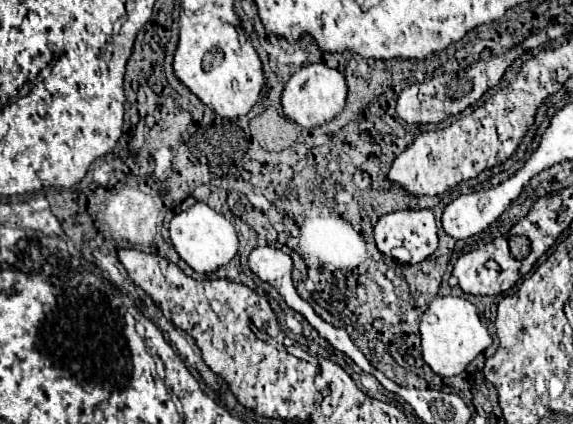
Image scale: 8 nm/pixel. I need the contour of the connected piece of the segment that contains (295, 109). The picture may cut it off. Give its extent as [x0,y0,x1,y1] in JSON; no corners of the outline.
[281,63,347,127]

